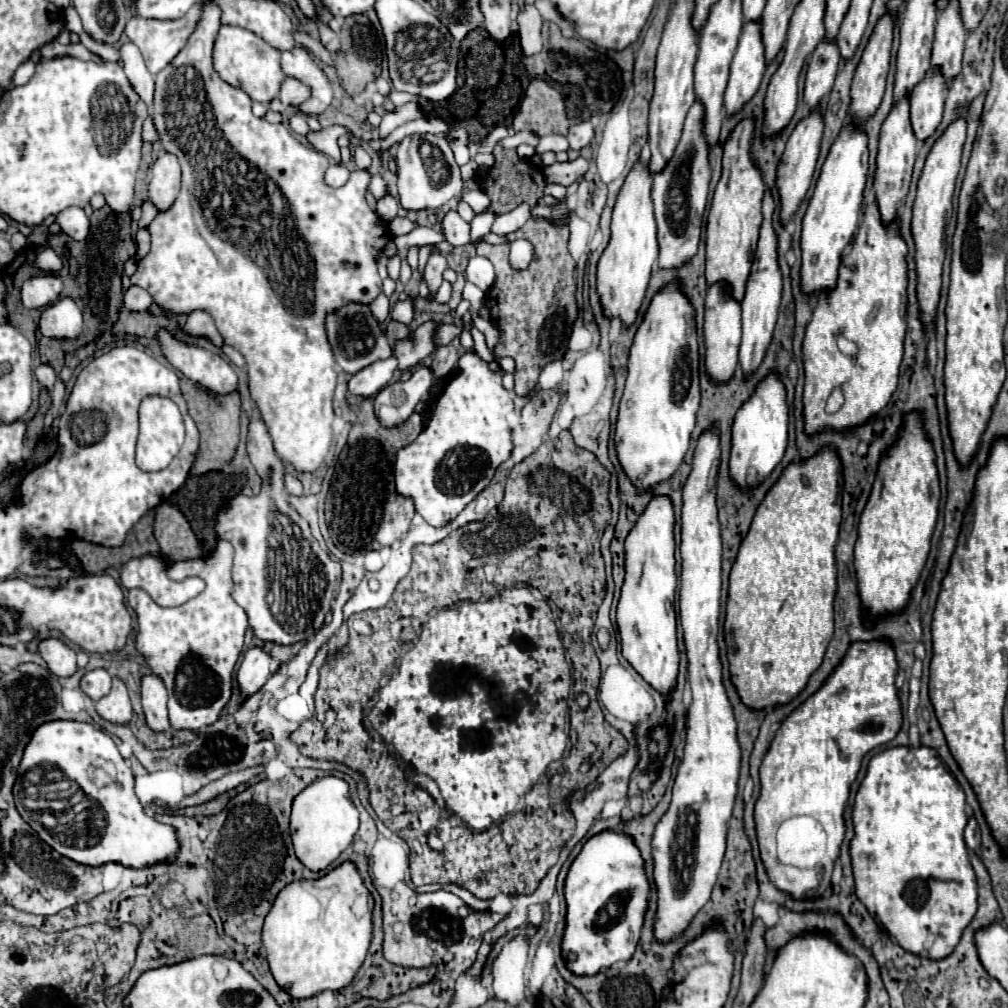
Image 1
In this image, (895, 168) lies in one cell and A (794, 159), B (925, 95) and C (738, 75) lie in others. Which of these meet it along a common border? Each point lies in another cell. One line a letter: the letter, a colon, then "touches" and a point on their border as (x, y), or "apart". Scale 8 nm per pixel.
A: apart
B: touches (910, 121)
C: apart

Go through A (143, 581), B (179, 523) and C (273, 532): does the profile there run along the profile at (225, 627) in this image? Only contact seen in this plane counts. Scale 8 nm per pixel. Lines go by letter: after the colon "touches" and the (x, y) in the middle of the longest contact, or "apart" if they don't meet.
A: touches (171, 579)
B: touches (187, 559)
C: touches (233, 582)

